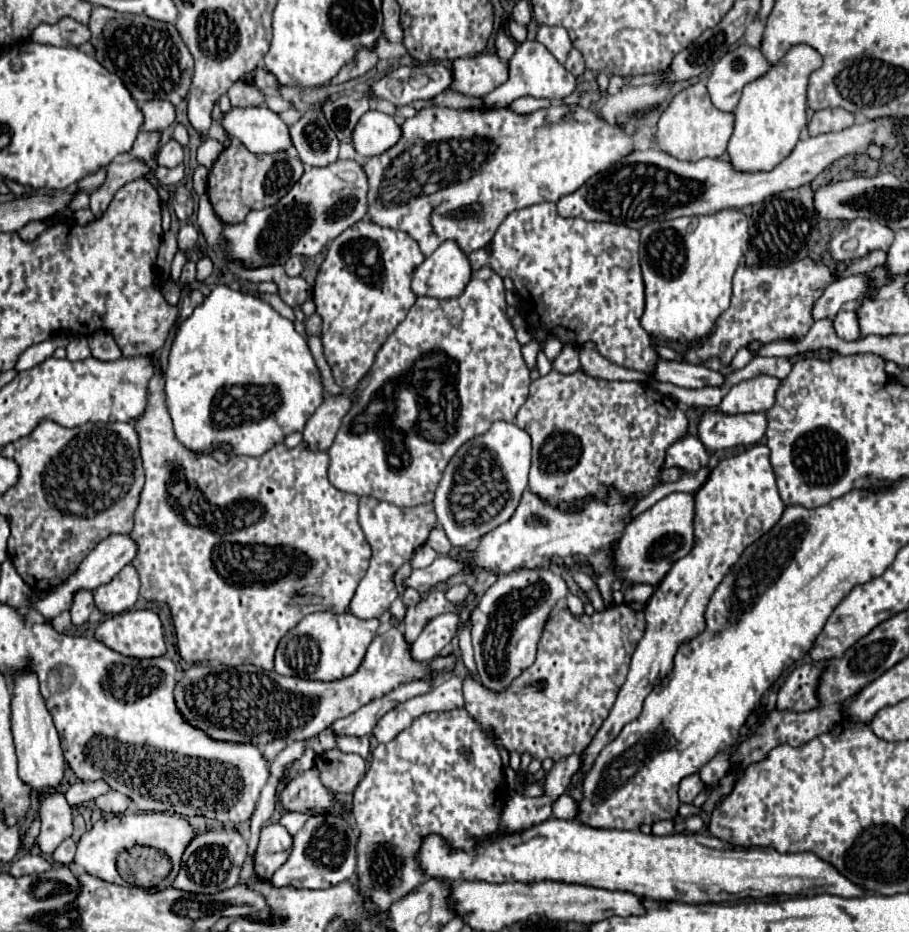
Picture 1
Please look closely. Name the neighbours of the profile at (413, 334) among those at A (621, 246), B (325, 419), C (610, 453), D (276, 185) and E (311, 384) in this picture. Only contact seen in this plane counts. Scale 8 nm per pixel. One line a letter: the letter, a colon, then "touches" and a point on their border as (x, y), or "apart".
A: touches (491, 270)
B: touches (340, 424)
C: touches (524, 402)
D: apart
E: apart

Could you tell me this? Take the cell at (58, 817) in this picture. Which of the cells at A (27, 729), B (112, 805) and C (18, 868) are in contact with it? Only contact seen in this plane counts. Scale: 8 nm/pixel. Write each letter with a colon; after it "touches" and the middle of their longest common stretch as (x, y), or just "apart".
A: touches (48, 791)
B: apart
C: touches (42, 854)

